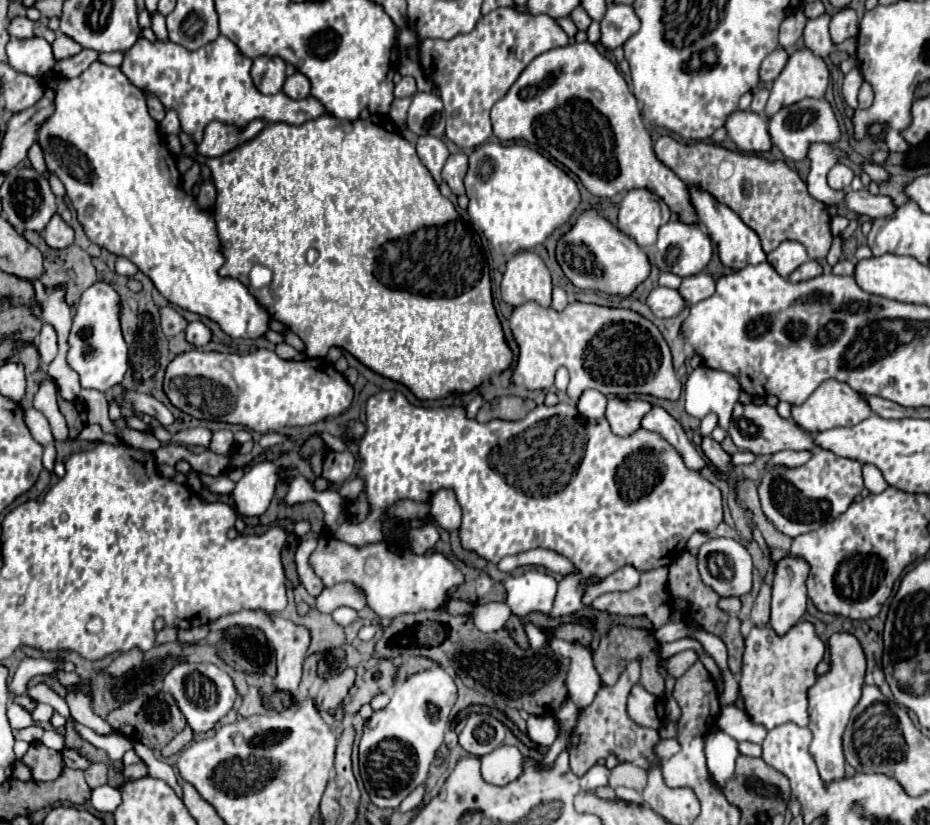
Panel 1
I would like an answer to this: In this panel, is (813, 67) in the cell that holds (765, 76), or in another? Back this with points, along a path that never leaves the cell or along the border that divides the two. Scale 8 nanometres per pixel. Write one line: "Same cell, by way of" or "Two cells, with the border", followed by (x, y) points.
Two cells, with the border (768, 86), (778, 78), (780, 72), (786, 67), (790, 51)

